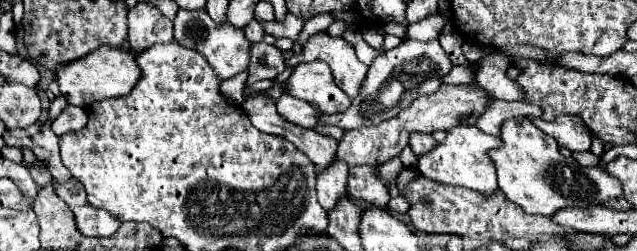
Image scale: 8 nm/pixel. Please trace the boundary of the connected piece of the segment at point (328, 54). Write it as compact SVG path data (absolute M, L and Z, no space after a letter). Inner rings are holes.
M319 32L317 36L311 36L309 42L303 46L303 54L295 56L289 62L295 66L297 62L311 60L325 60L333 70L335 84L349 98L355 98L361 92L369 68L363 62L359 62L353 46L345 38L331 38L325 32Z

